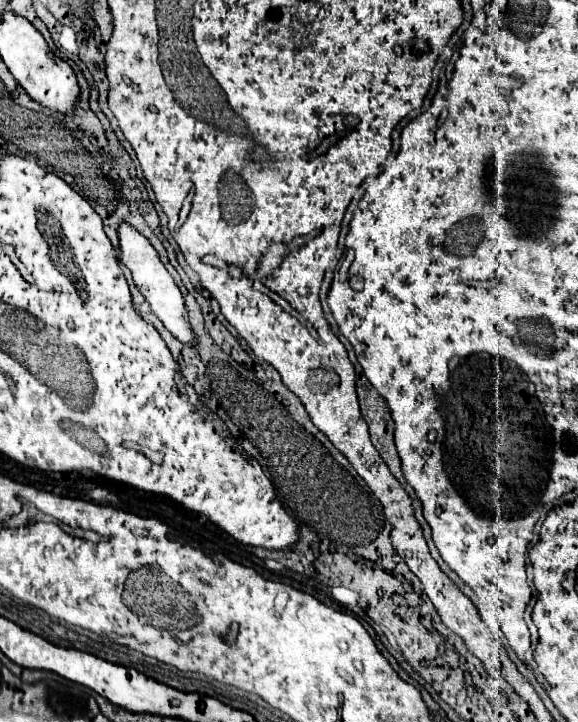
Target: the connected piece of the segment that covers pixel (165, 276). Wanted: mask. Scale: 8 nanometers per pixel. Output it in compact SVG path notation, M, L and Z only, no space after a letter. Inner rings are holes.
M120 224L118 228L118 236L120 236L120 260L122 264L132 272L134 276L134 284L138 286L138 290L142 292L142 296L148 300L152 312L162 320L162 324L166 326L166 330L176 338L180 340L182 344L190 344L190 346L196 346L196 336L190 328L190 322L186 318L186 306L184 306L184 298L182 298L182 292L180 288L176 286L174 278L170 276L170 272L164 268L164 264L160 262L156 250L152 248L152 244L142 236L138 234L130 224Z

